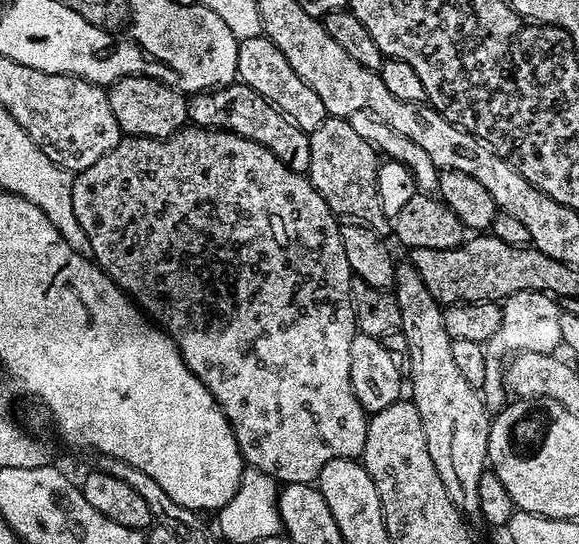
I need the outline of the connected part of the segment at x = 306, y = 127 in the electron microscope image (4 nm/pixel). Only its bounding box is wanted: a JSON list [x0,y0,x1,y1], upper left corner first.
[237,34,327,131]

